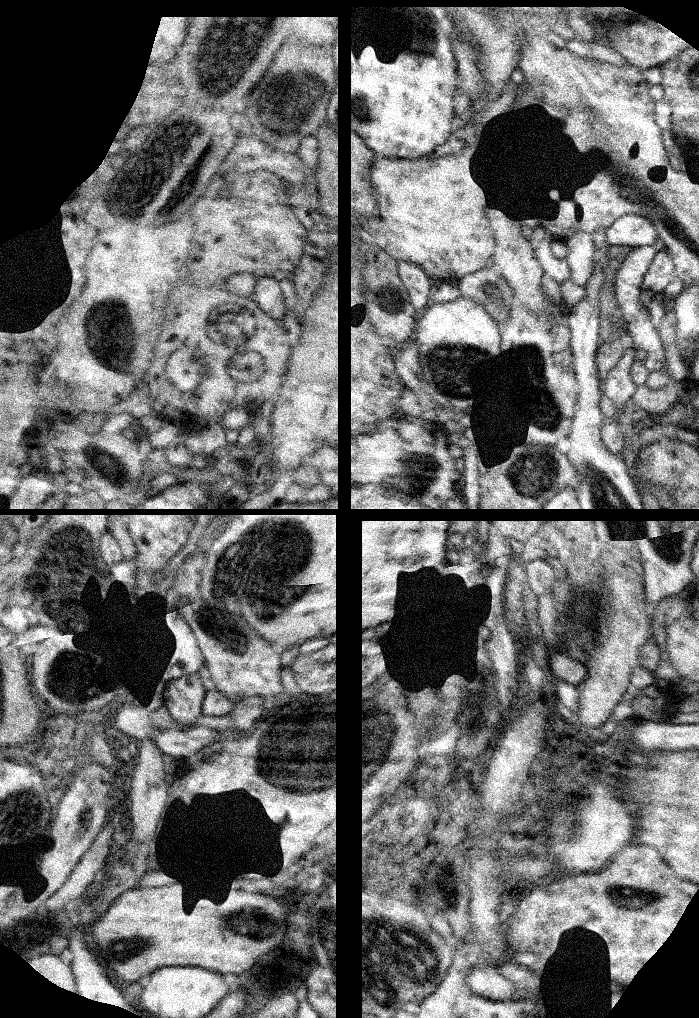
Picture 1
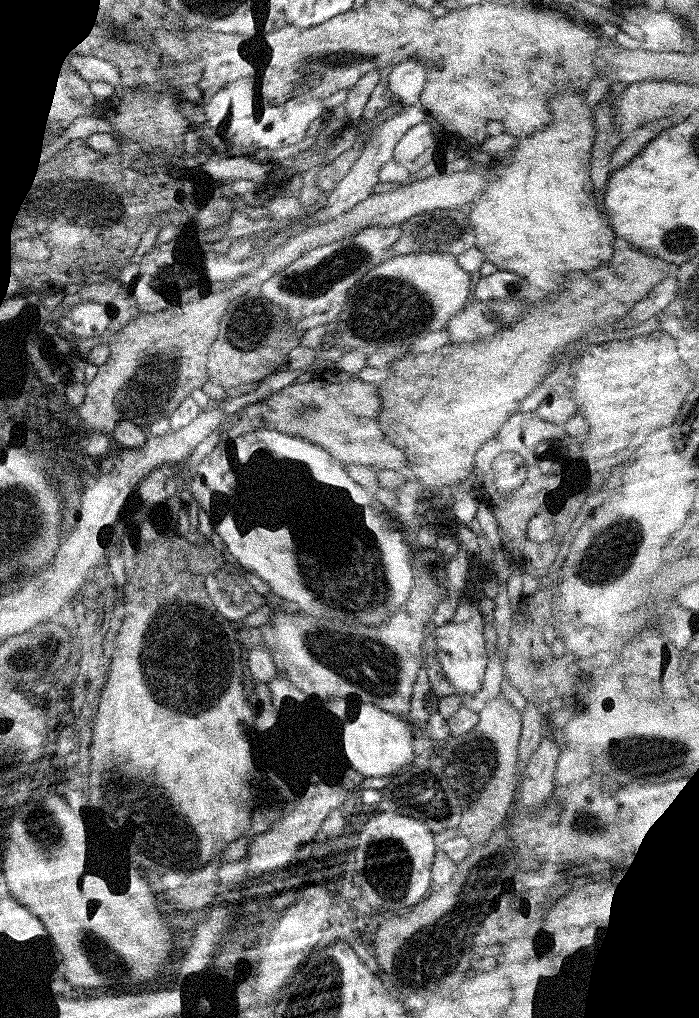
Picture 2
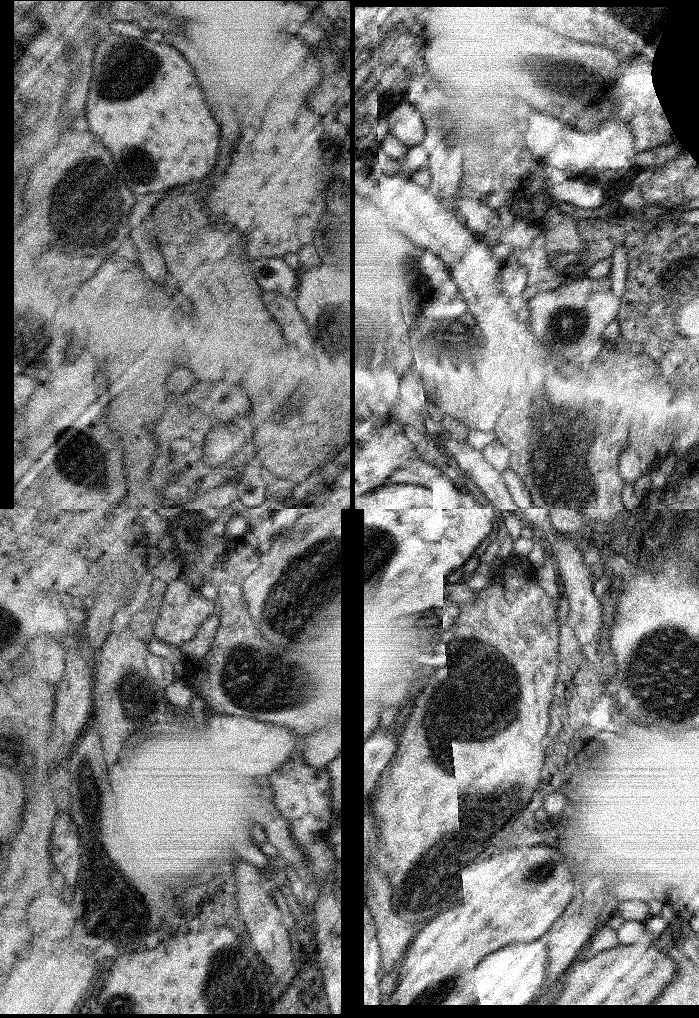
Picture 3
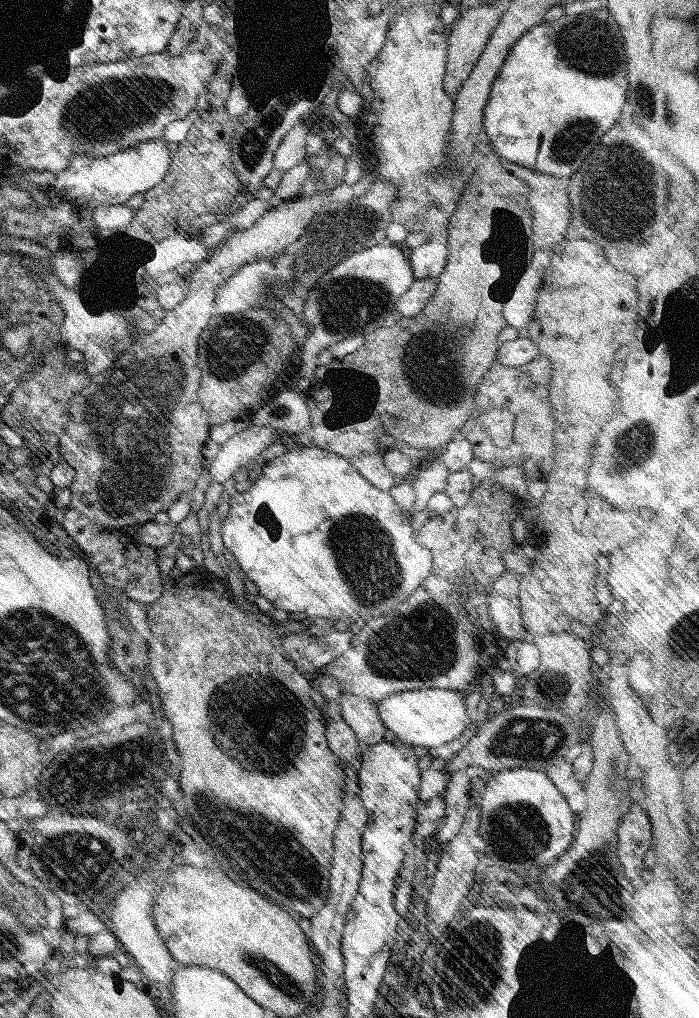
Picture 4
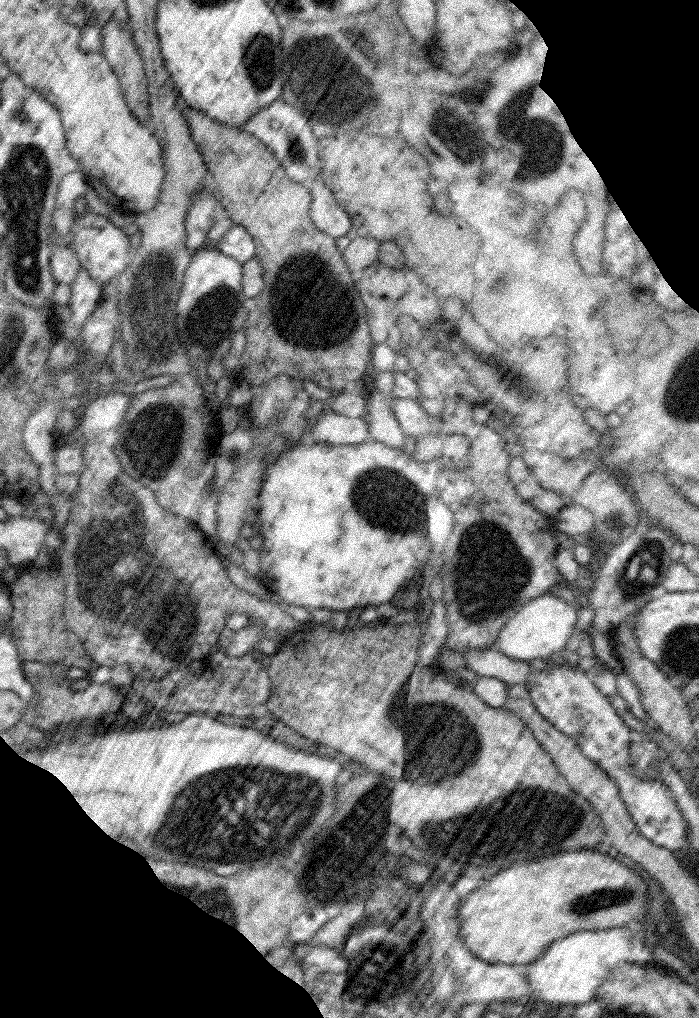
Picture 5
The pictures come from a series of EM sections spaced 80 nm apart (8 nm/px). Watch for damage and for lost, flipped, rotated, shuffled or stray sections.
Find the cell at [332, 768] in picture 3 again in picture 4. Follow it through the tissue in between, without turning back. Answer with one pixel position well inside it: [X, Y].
[339, 741]

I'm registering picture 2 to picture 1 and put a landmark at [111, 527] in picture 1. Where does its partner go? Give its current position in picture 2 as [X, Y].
[476, 707]

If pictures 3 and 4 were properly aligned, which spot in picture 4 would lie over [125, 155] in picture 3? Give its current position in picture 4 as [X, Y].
[580, 136]

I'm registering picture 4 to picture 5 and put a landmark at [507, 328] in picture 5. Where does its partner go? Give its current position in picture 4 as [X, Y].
[610, 478]

